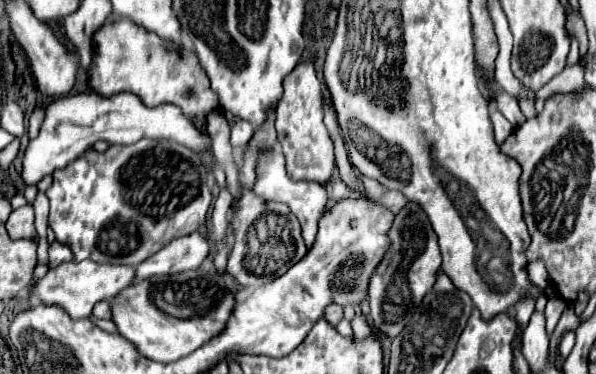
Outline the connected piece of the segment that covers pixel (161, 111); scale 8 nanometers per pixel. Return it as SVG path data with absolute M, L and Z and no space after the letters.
M98 93L66 95L46 107L40 135L32 139L26 149L22 179L26 185L36 185L44 175L50 175L56 169L62 169L78 159L96 141L106 141L108 145L132 145L144 137L172 139L196 153L212 151L210 135L198 129L192 119L182 115L182 111L174 105L158 105L154 109L148 109L132 93L120 93L112 97L100 97Z

